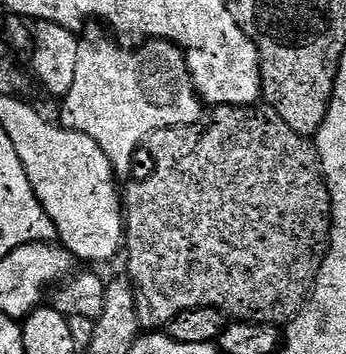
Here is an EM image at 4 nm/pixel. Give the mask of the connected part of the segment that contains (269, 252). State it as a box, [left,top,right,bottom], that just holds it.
[124,105,330,333]

